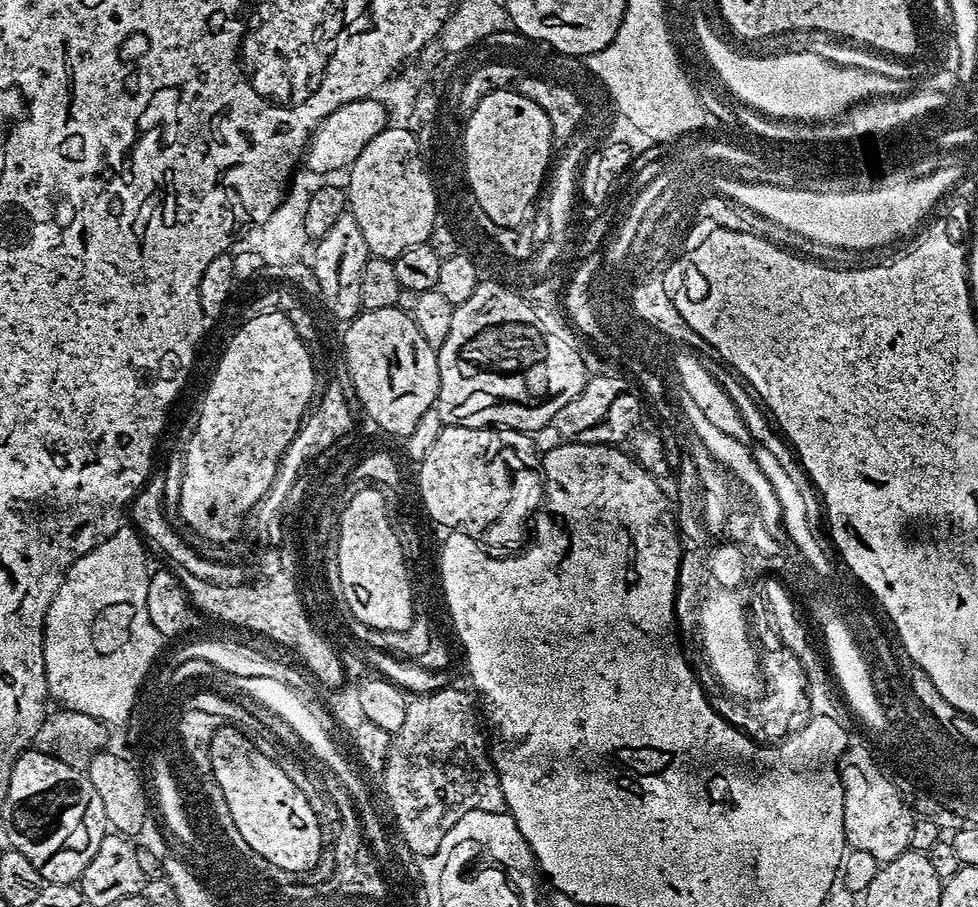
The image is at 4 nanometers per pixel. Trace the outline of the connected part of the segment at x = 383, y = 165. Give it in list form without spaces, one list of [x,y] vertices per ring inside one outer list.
[[[389,126],[370,142],[370,146],[366,146],[366,150],[362,150],[362,154],[358,154],[347,173],[348,208],[358,222],[358,227],[362,229],[362,238],[366,238],[366,246],[373,256],[395,261],[397,256],[401,256],[412,246],[429,243],[432,230],[438,223],[437,185],[434,183],[433,173],[430,168],[428,173],[428,168],[420,156],[424,157],[415,133],[404,126]]]

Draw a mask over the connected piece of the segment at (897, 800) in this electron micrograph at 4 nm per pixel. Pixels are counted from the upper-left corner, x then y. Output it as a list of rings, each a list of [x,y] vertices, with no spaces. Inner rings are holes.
[[[864,744],[849,746],[840,755],[838,775],[842,786],[845,845],[851,850],[863,850],[881,864],[889,864],[909,851],[914,813],[891,785],[885,769],[880,764],[876,765],[871,750]]]

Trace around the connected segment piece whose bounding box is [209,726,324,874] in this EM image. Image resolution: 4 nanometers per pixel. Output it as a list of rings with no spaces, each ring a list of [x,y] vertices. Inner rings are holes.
[[[223,726],[213,734],[213,740],[209,744],[209,758],[212,763],[213,776],[221,787],[222,795],[230,806],[230,818],[238,826],[242,838],[267,862],[274,862],[275,867],[292,871],[295,874],[309,872],[318,862],[320,851],[324,843],[320,833],[320,823],[310,810],[310,802],[302,794],[299,783],[291,780],[262,749],[256,748],[252,740],[247,740],[236,728]]]

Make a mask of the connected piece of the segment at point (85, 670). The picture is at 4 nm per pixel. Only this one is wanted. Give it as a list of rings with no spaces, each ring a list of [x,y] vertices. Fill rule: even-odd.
[[[122,526],[110,538],[106,538],[106,542],[102,542],[94,550],[90,550],[86,554],[82,554],[82,558],[78,558],[77,560],[75,560],[75,562],[73,562],[72,565],[70,565],[70,567],[68,568],[68,572],[64,575],[64,580],[58,586],[58,590],[54,594],[54,598],[52,599],[52,601],[50,602],[50,606],[48,607],[46,622],[44,623],[44,665],[46,666],[46,682],[48,683],[48,695],[53,701],[57,700],[57,702],[60,703],[57,705],[59,705],[61,709],[67,710],[69,712],[78,712],[80,714],[90,714],[90,716],[92,717],[92,715],[94,714],[106,714],[106,702],[112,702],[112,696],[114,696],[114,694],[120,694],[120,698],[122,698],[122,700],[128,700],[128,702],[131,702],[132,700],[132,693],[141,695],[142,685],[139,684],[138,681],[136,681],[136,672],[134,672],[134,674],[130,672],[130,670],[132,670],[132,666],[128,664],[128,658],[126,658],[128,654],[126,654],[126,652],[122,652],[122,646],[124,646],[124,642],[126,642],[126,638],[128,638],[128,628],[136,628],[136,626],[134,626],[134,622],[136,622],[136,620],[130,620],[130,618],[150,618],[150,613],[146,610],[146,586],[148,585],[150,568],[147,568],[147,566],[144,565],[144,552],[146,553],[146,548],[145,545],[142,543],[142,537],[140,533],[136,530],[136,528],[132,526]],[[122,654],[124,654],[124,658],[126,658],[124,670],[128,670],[128,672],[124,674],[124,678],[118,678],[118,674],[122,672],[122,670],[120,670],[120,668],[122,668],[122,660],[120,660],[120,658],[122,658]]]

